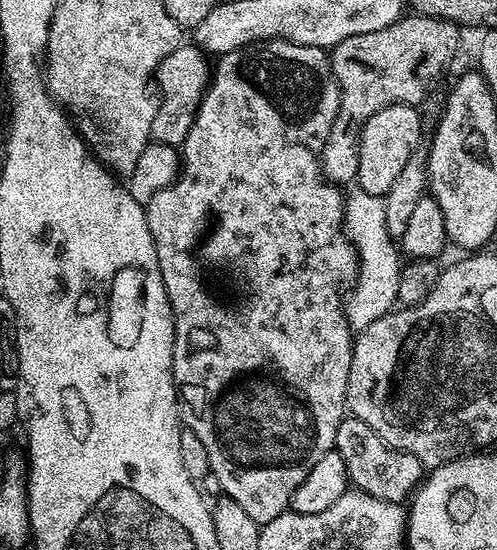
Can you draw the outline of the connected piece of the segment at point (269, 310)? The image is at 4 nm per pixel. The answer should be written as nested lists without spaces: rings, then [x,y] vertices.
[[[261,40],[256,44],[247,44],[243,48],[226,52],[224,56],[218,57],[214,61],[213,71],[209,76],[207,91],[203,94],[203,100],[199,103],[199,108],[195,112],[193,126],[181,146],[181,167],[178,178],[169,186],[165,186],[165,190],[157,190],[157,194],[153,194],[153,198],[145,206],[147,210],[147,221],[149,222],[149,234],[153,234],[153,242],[157,250],[157,262],[161,266],[165,290],[171,303],[171,312],[175,315],[173,378],[175,379],[175,387],[181,401],[182,423],[185,425],[186,431],[197,434],[197,438],[201,438],[201,442],[205,442],[205,448],[209,454],[211,466],[210,475],[212,477],[215,476],[216,482],[223,487],[221,489],[222,495],[228,496],[230,500],[235,500],[237,506],[241,506],[241,510],[245,510],[245,514],[249,514],[249,518],[253,518],[261,526],[269,523],[270,520],[277,518],[282,512],[290,509],[291,499],[297,490],[297,486],[301,486],[301,482],[305,482],[305,478],[309,478],[309,470],[313,470],[313,466],[317,466],[317,462],[321,462],[321,458],[325,458],[325,454],[334,449],[335,439],[337,438],[337,426],[341,426],[341,422],[345,418],[347,383],[349,382],[349,366],[351,365],[351,350],[353,347],[353,329],[345,311],[345,290],[350,289],[356,283],[359,275],[359,254],[355,251],[355,246],[352,244],[350,236],[347,235],[347,229],[345,227],[344,193],[339,193],[342,192],[340,185],[332,184],[323,175],[321,156],[316,151],[322,149],[323,143],[329,138],[331,127],[338,113],[339,83],[331,69],[331,58],[328,49],[295,44],[291,40]]]

